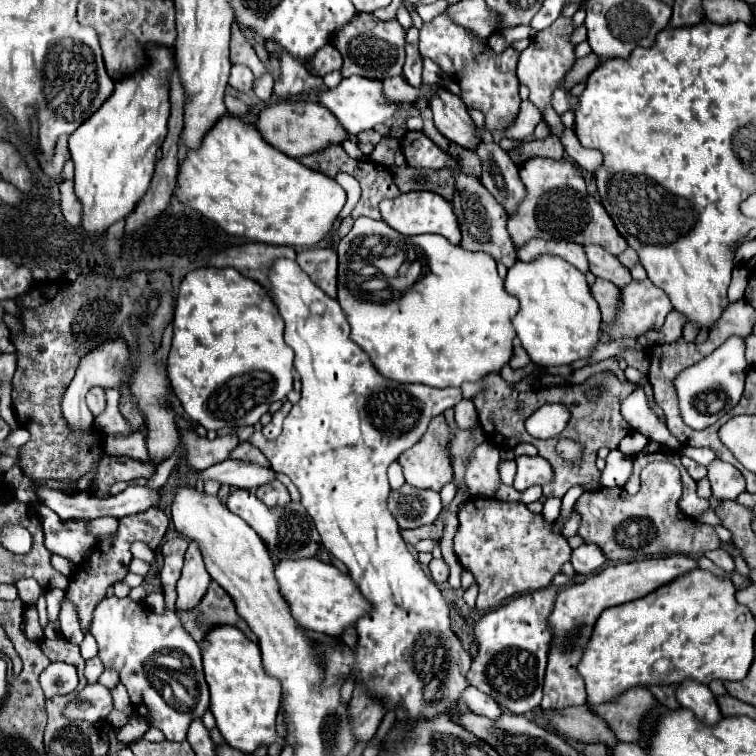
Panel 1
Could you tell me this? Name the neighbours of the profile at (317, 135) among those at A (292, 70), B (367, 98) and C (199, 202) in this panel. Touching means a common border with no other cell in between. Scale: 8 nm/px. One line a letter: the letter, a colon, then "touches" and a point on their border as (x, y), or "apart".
A: touches (288, 97)
B: touches (335, 118)
C: touches (270, 144)

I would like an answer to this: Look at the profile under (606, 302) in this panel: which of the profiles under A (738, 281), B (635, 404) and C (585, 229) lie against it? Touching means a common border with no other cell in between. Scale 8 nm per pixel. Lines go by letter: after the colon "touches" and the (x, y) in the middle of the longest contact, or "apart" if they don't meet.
A: apart
B: apart
C: apart

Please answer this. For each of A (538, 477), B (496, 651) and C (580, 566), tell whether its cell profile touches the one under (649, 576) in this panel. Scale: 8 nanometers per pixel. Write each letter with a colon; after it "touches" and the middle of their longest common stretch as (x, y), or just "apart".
A: apart
B: touches (548, 647)
C: touches (595, 573)

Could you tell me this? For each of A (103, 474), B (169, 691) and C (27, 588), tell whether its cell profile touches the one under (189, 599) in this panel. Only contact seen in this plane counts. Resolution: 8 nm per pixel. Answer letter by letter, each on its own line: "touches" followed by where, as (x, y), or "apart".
A: apart
B: touches (180, 573)
C: apart

